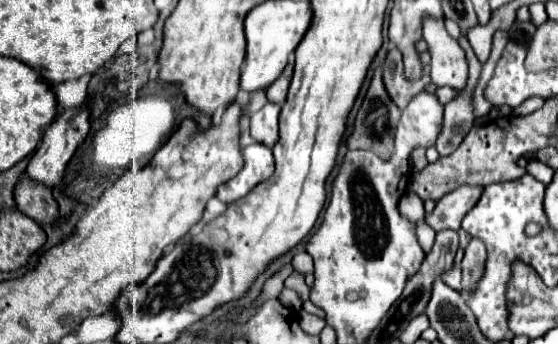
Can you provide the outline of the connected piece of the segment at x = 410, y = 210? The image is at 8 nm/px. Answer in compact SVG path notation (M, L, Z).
M414 192L404 194L398 203L400 214L416 223L425 218L424 202Z

